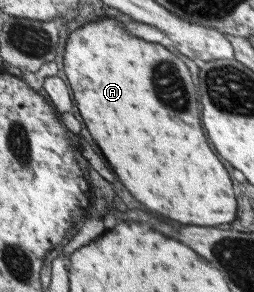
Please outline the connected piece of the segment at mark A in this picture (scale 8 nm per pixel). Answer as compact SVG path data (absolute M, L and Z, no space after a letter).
M100 17L96 22L87 22L70 33L63 64L84 122L92 130L98 146L102 146L104 156L110 160L124 186L134 192L136 200L182 224L220 226L236 220L238 202L232 178L208 144L200 122L198 86L192 82L188 66L178 56L160 43L146 42L130 34L124 23Z

